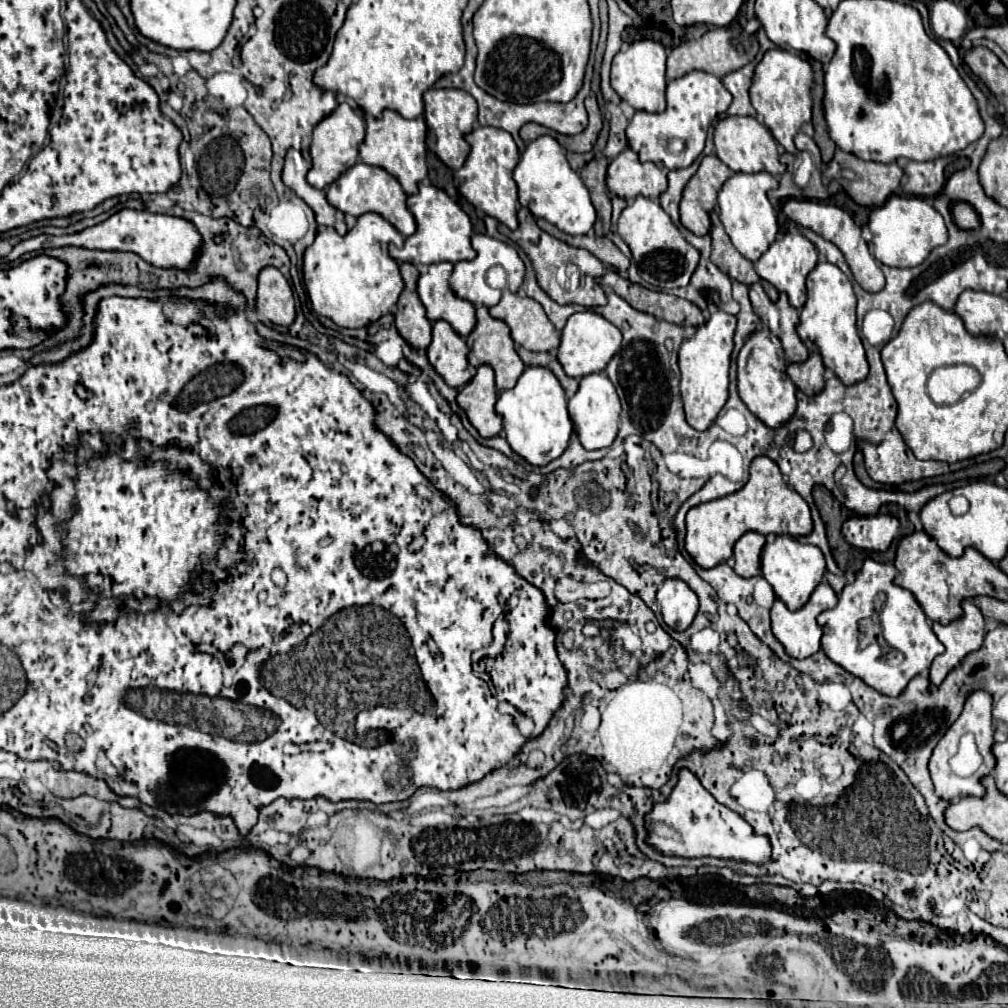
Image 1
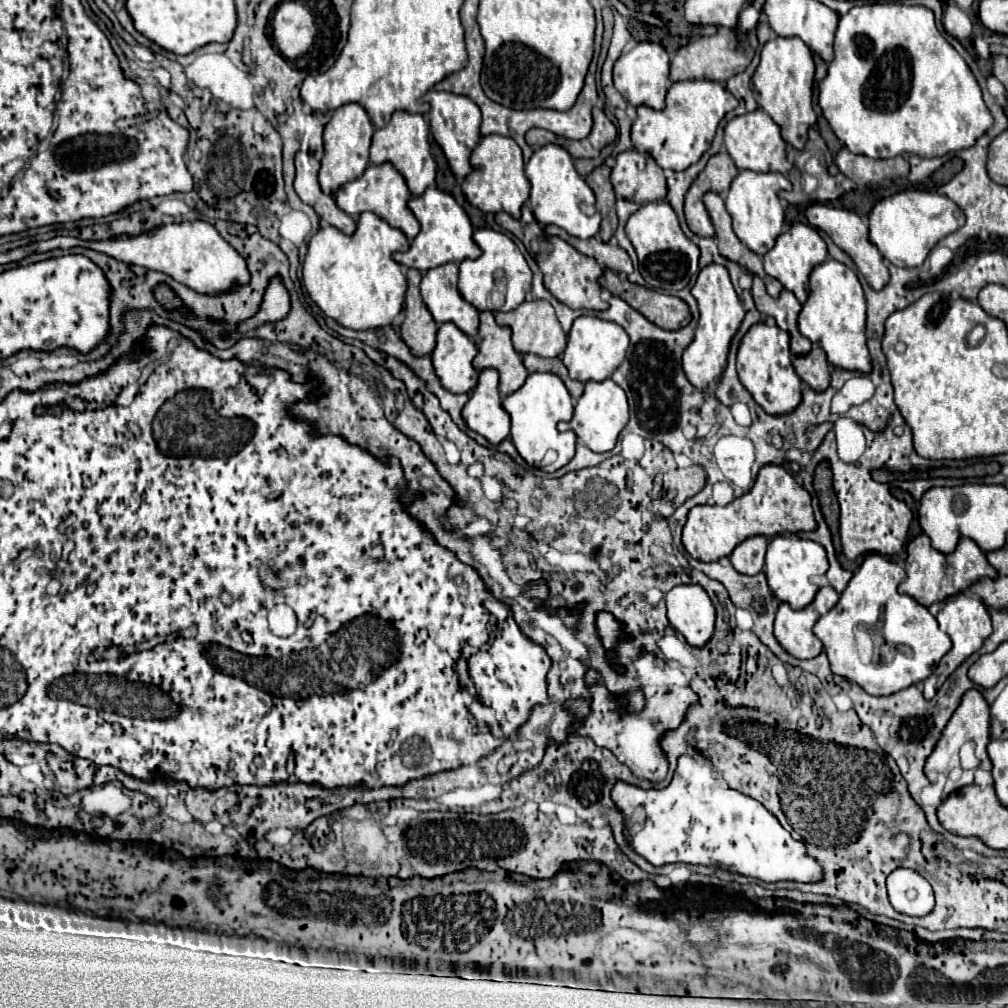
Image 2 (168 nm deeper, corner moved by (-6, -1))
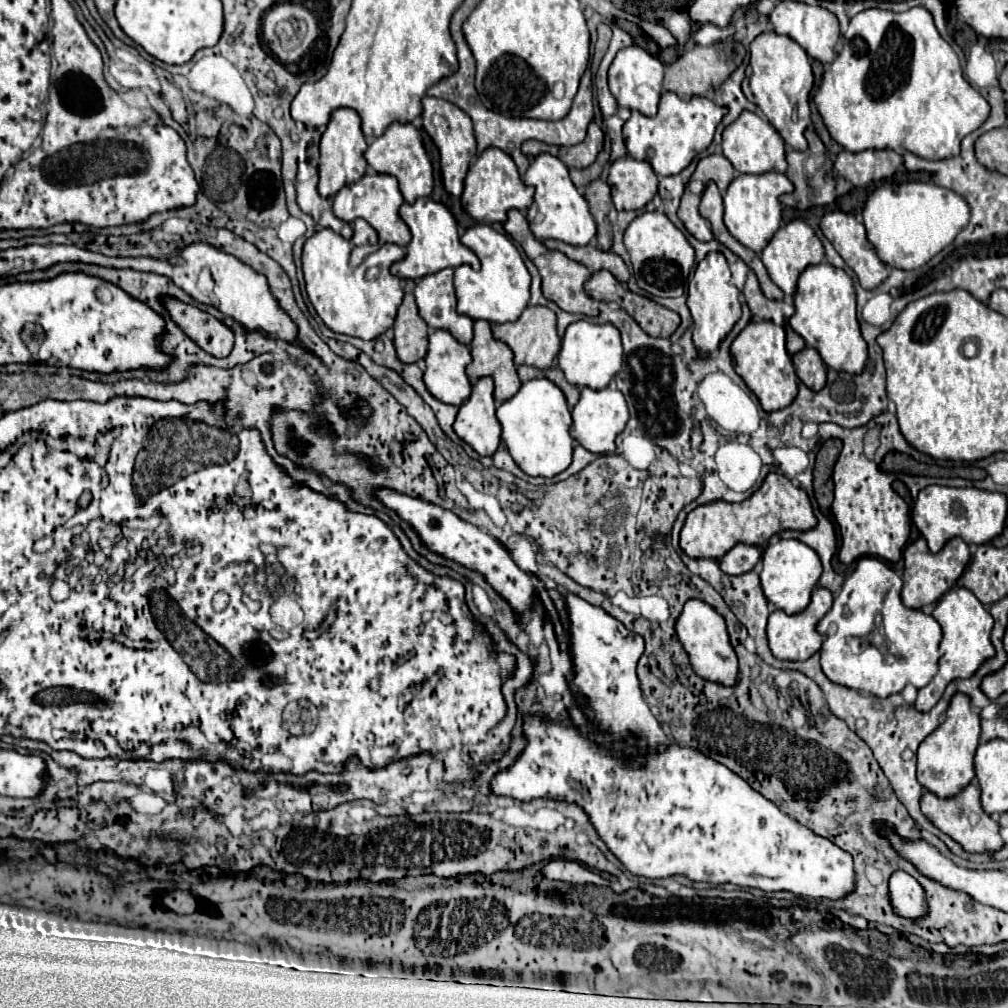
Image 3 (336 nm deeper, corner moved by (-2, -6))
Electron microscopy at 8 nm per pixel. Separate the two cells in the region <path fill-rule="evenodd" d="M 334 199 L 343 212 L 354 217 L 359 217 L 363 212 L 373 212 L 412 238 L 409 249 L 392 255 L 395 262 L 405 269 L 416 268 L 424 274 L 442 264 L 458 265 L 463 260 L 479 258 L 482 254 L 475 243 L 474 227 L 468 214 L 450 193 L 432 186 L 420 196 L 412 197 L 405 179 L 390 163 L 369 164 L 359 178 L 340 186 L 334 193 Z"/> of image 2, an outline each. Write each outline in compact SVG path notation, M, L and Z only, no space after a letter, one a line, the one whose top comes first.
M390 163L369 164L363 174L359 175L359 178L346 182L334 193L336 204L343 212L354 217L359 217L363 212L373 212L391 226L402 230L408 238L415 239L416 234L420 231L420 225L409 209L408 202L411 198L412 194L405 179Z
M435 186L428 187L420 196L412 197L408 205L419 221L420 231L416 234L409 249L392 255L395 262L401 264L403 268L416 268L424 274L427 270L432 270L442 264L458 265L463 260L479 258L482 254L475 243L474 227L468 214L450 193L439 190Z

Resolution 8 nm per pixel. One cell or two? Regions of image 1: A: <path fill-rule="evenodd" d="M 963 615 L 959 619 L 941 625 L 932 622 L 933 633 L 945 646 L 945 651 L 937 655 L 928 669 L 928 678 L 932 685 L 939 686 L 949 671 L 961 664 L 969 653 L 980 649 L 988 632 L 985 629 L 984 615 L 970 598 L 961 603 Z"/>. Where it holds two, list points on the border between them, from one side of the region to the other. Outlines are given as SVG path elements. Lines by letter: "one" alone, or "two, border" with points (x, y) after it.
A: one

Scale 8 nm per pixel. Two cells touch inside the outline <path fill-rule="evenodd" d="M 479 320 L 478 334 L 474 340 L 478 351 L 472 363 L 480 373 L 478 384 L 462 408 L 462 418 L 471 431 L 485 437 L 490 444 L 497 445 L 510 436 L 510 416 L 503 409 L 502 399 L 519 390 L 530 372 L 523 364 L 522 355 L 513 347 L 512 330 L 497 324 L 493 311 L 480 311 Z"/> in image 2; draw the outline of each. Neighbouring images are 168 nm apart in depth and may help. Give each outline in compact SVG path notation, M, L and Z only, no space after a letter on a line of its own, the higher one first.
M480 311L479 329L474 344L477 345L477 354L472 360L473 367L477 371L485 369L494 369L499 372L499 390L502 397L513 394L523 386L525 379L529 376L529 371L523 364L522 355L515 351L512 343L512 330L507 326L500 326L494 317L493 311Z
M485 369L480 371L478 384L470 393L465 407L462 408L462 418L471 431L485 437L492 445L497 445L510 436L510 416L503 409L502 395L500 395L499 372L494 369Z

